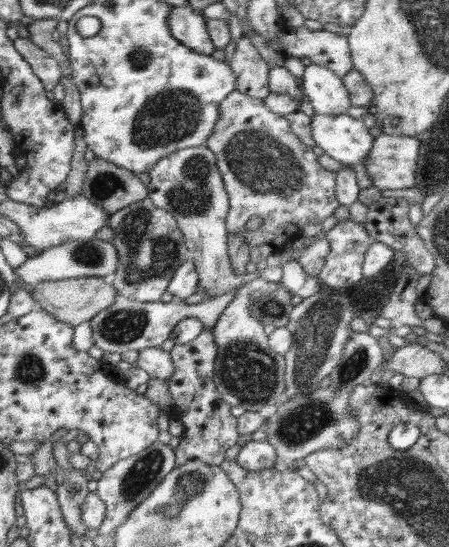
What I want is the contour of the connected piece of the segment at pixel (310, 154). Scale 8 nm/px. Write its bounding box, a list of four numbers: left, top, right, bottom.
[205,90,340,263]

